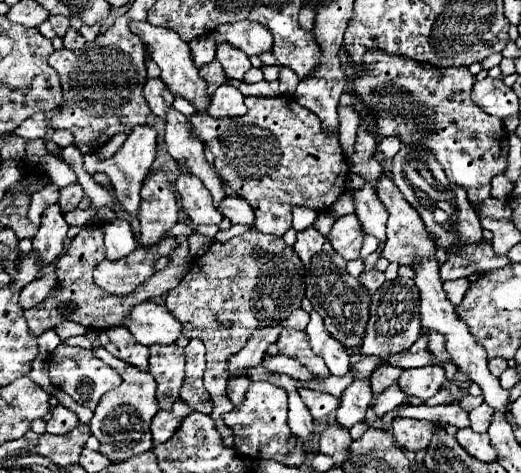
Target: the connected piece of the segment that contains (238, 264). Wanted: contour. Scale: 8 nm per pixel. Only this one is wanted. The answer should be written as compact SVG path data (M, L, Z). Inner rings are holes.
M249 229L243 235L233 237L229 243L213 241L209 251L193 261L183 281L165 297L165 307L183 325L183 335L189 339L201 339L207 347L203 383L215 403L211 419L215 419L223 441L229 447L233 447L231 429L227 429L221 419L225 411L233 409L233 403L225 393L227 357L243 349L253 331L275 327L289 317L291 311L299 309L303 295L305 269L293 247L289 247L281 237Z

